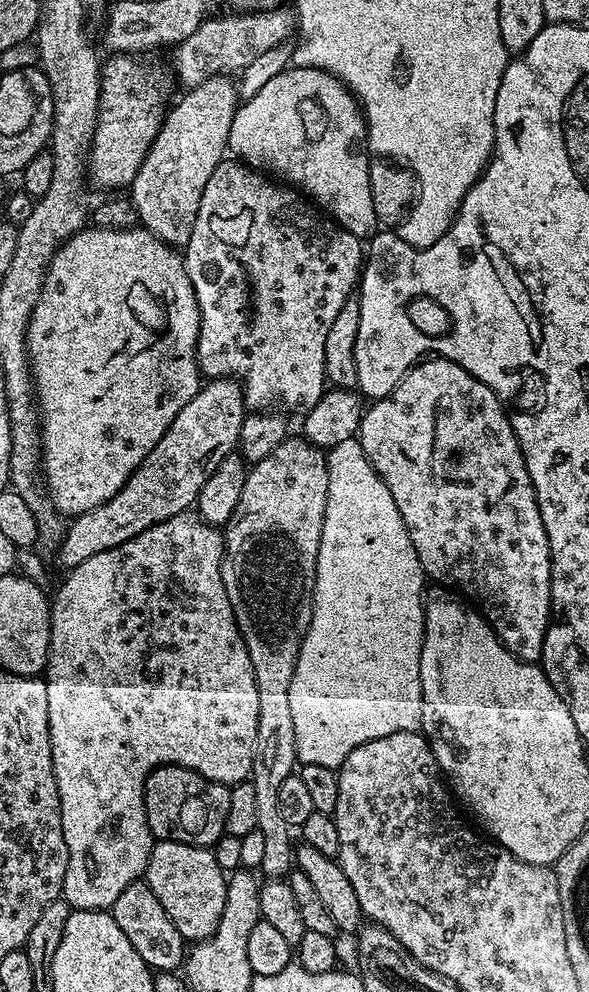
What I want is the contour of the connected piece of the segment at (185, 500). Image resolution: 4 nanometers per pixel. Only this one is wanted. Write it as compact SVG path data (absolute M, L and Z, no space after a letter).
M235 378L209 379L196 396L178 410L166 434L158 438L158 446L146 454L122 490L118 490L114 498L102 502L102 506L75 517L65 527L60 547L54 553L55 559L60 559L64 570L71 570L86 562L86 558L102 554L102 550L130 542L130 538L142 534L142 530L150 530L150 526L158 526L158 522L188 512L196 504L213 465L221 464L227 456L233 455L239 445L245 415L244 389L240 381Z

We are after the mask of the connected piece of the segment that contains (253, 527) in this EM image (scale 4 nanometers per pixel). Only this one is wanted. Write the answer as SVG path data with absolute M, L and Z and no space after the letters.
M285 438L276 450L270 450L266 458L251 465L245 475L238 506L222 528L225 542L224 557L220 563L222 586L226 586L226 598L230 598L230 610L246 642L250 666L254 666L254 682L258 686L258 734L250 782L254 786L258 805L256 827L263 839L259 871L265 872L263 875L268 878L287 877L294 868L294 839L288 833L291 832L290 825L278 810L278 789L288 776L293 775L297 763L288 690L300 653L300 641L312 617L312 587L316 585L316 558L328 497L328 461L325 453L308 439L292 439Z

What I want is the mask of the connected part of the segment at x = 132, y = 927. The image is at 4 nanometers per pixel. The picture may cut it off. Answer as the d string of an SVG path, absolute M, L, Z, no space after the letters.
M143 879L135 880L122 894L118 894L118 902L114 902L110 909L114 922L122 929L122 934L126 934L126 939L130 941L130 946L138 950L138 955L142 957L142 962L146 962L153 973L162 972L175 973L183 965L186 959L186 941L182 934L174 927L174 922L162 910L162 902L154 898L154 890L144 883Z

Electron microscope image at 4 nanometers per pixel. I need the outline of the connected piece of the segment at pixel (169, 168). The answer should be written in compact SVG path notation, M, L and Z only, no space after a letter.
M228 74L211 76L185 93L177 104L175 101L167 109L158 138L154 138L140 172L130 185L137 221L150 234L173 246L190 242L202 190L206 190L210 174L214 174L220 161L225 159L230 126L238 107L238 84Z

